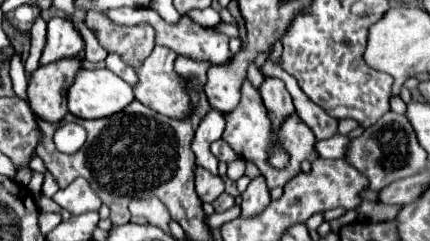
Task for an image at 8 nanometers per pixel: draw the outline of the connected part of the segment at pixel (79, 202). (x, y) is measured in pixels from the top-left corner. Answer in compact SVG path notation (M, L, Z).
M76 179L66 189L60 189L52 197L52 201L56 201L60 207L68 209L72 215L80 215L86 211L98 211L102 205L102 201L96 197L96 193L92 193L88 181L84 181L84 179Z

